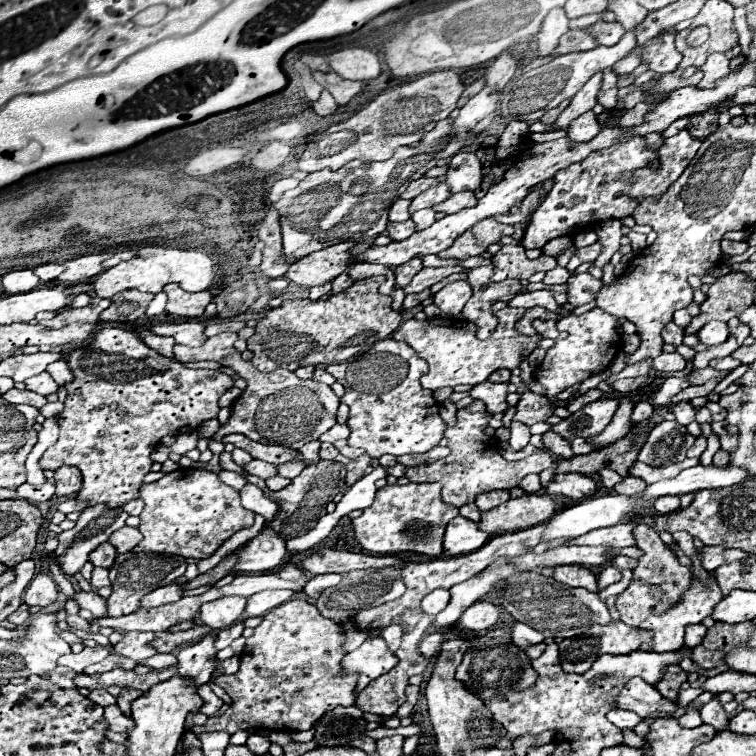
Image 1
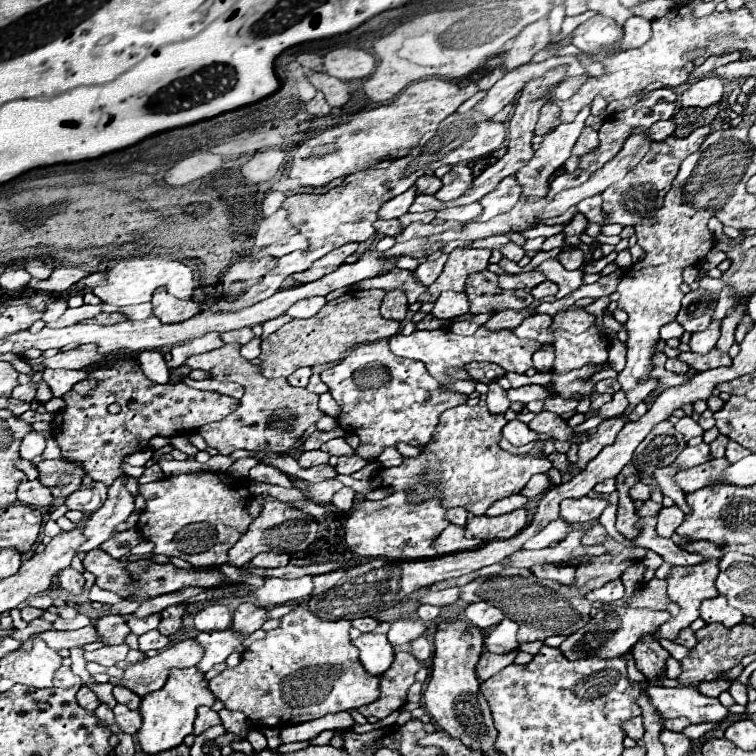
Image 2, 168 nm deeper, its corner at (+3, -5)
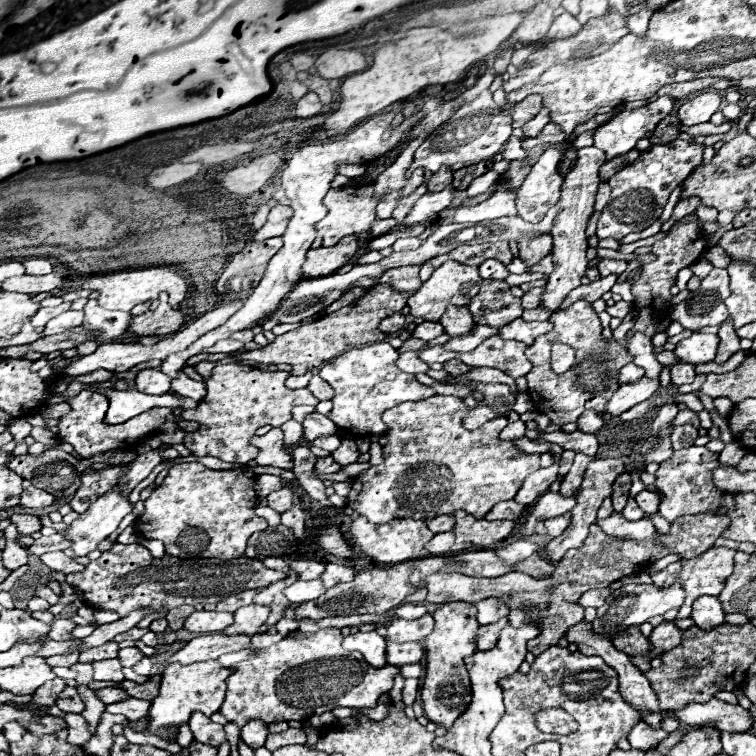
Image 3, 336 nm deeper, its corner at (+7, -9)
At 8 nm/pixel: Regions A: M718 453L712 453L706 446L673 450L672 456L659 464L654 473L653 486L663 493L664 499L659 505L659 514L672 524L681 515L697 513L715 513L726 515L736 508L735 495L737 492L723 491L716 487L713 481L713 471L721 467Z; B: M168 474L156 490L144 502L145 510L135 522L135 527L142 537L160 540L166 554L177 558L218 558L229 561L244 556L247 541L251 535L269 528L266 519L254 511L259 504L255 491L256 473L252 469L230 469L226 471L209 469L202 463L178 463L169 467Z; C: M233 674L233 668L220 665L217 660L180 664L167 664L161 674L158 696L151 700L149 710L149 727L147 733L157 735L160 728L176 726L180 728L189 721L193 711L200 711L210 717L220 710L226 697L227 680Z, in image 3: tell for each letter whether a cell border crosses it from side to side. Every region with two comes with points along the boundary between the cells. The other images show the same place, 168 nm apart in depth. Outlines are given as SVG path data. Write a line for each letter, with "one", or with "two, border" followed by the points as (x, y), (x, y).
A: one
B: one
C: one

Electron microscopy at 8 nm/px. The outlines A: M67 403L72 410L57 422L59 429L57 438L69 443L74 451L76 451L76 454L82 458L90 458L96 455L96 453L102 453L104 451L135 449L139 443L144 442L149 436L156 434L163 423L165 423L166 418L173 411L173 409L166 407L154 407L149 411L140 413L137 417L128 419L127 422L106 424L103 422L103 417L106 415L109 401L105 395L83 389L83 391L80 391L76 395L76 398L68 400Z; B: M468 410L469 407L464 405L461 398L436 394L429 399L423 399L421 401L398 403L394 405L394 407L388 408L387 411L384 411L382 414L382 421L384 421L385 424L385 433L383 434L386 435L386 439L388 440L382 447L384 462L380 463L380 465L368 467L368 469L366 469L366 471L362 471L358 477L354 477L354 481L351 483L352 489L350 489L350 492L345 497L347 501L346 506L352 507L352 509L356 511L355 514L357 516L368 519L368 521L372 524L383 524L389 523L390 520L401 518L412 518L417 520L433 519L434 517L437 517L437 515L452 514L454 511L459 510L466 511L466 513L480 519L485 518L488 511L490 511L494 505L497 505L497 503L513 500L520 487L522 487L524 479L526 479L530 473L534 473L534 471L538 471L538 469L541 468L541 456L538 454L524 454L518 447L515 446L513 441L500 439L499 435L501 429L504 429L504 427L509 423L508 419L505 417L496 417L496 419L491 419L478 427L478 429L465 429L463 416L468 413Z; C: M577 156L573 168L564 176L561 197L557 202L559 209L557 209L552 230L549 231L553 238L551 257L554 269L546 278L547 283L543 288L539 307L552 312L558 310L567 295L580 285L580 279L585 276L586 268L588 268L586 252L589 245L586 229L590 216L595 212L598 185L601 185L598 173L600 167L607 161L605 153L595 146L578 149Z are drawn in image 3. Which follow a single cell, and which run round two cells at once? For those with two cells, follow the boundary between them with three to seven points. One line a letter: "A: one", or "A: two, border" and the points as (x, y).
A: one
B: one
C: one

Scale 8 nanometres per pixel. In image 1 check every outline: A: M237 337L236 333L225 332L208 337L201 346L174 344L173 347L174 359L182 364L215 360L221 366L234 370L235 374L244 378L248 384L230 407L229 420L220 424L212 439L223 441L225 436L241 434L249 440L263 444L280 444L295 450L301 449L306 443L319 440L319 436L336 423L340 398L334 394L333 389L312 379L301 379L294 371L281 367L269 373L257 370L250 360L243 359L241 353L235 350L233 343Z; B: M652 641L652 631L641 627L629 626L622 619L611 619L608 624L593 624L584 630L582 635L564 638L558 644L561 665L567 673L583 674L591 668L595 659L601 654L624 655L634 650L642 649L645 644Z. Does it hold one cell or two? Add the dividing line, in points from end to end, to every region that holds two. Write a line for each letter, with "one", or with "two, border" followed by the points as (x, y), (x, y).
A: one
B: one

